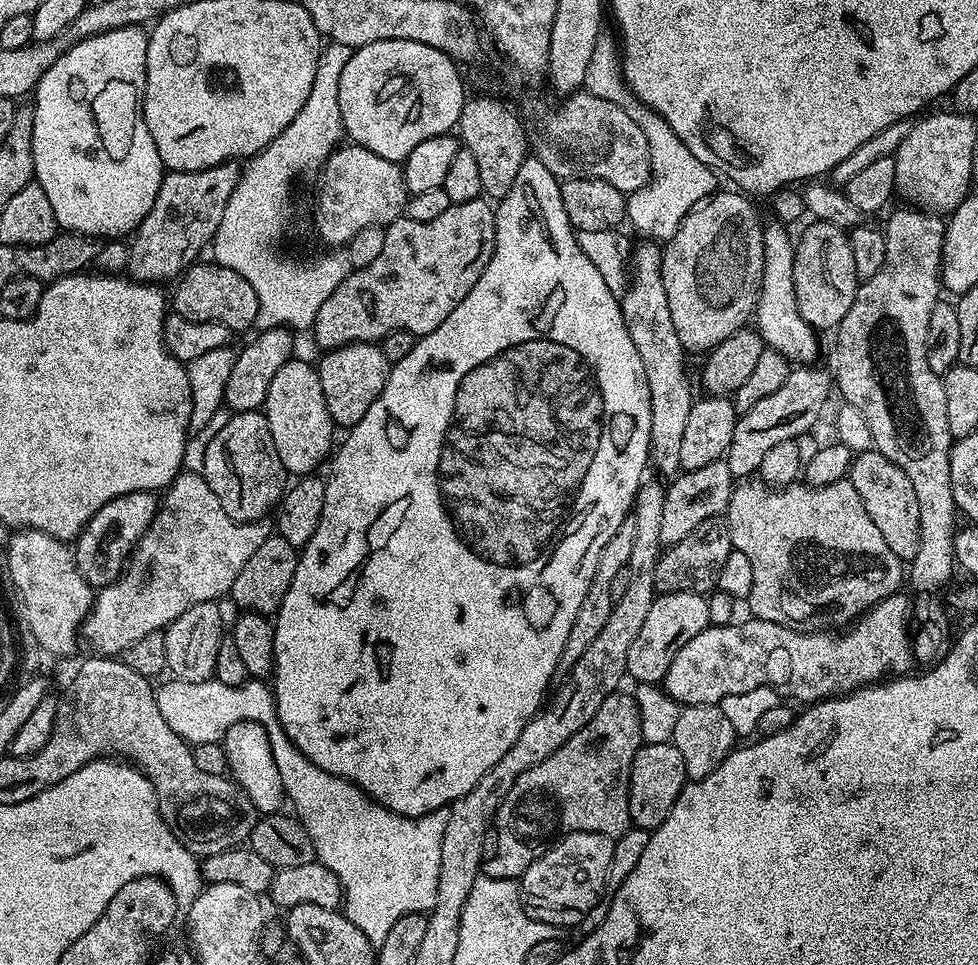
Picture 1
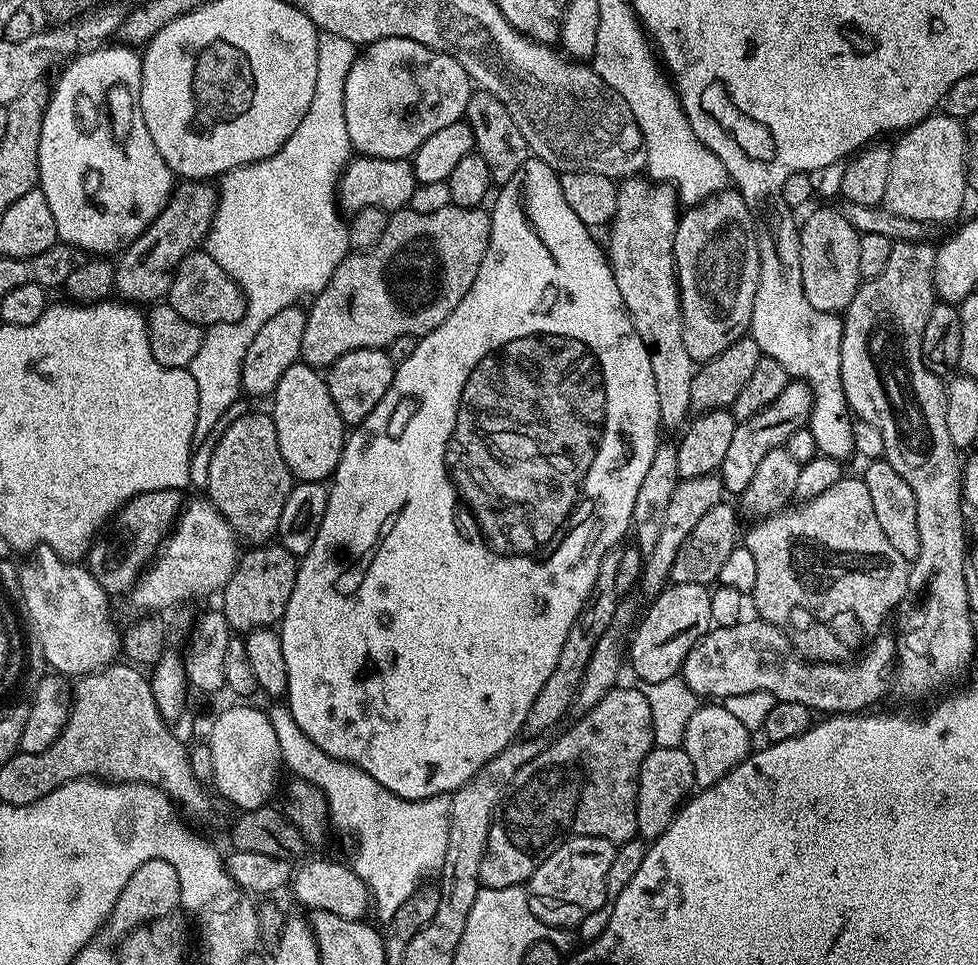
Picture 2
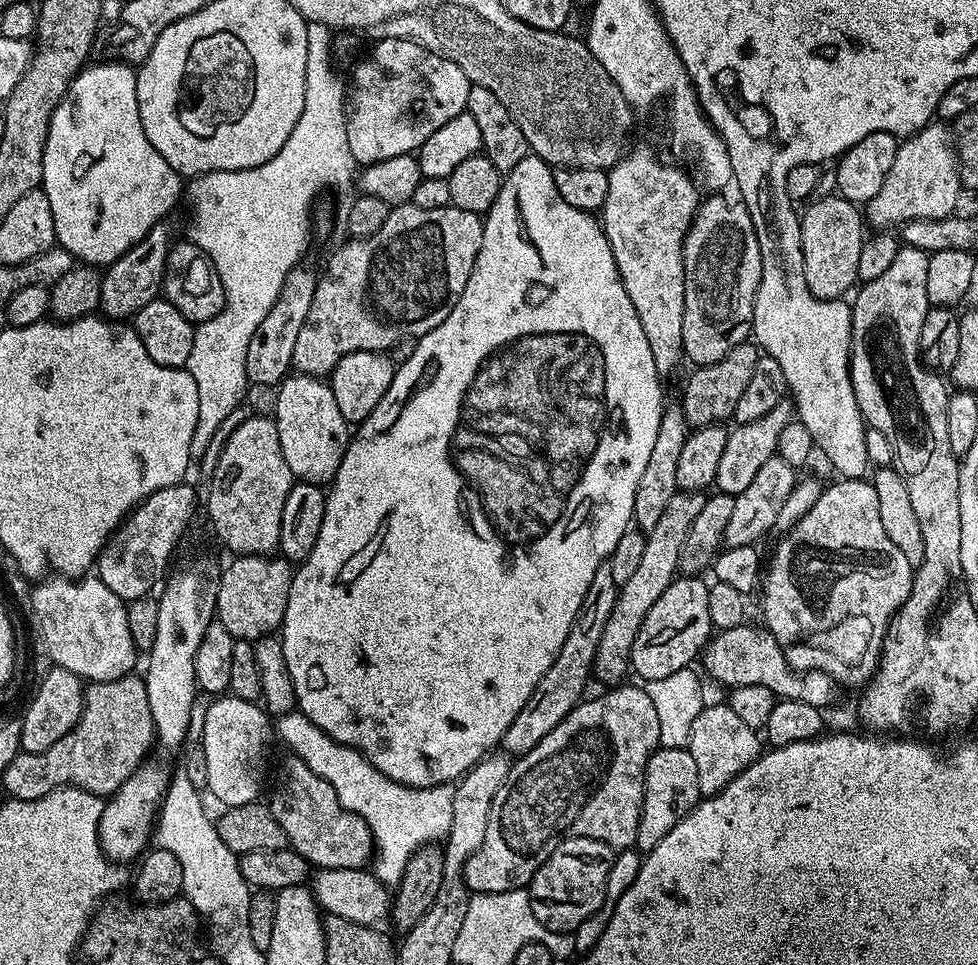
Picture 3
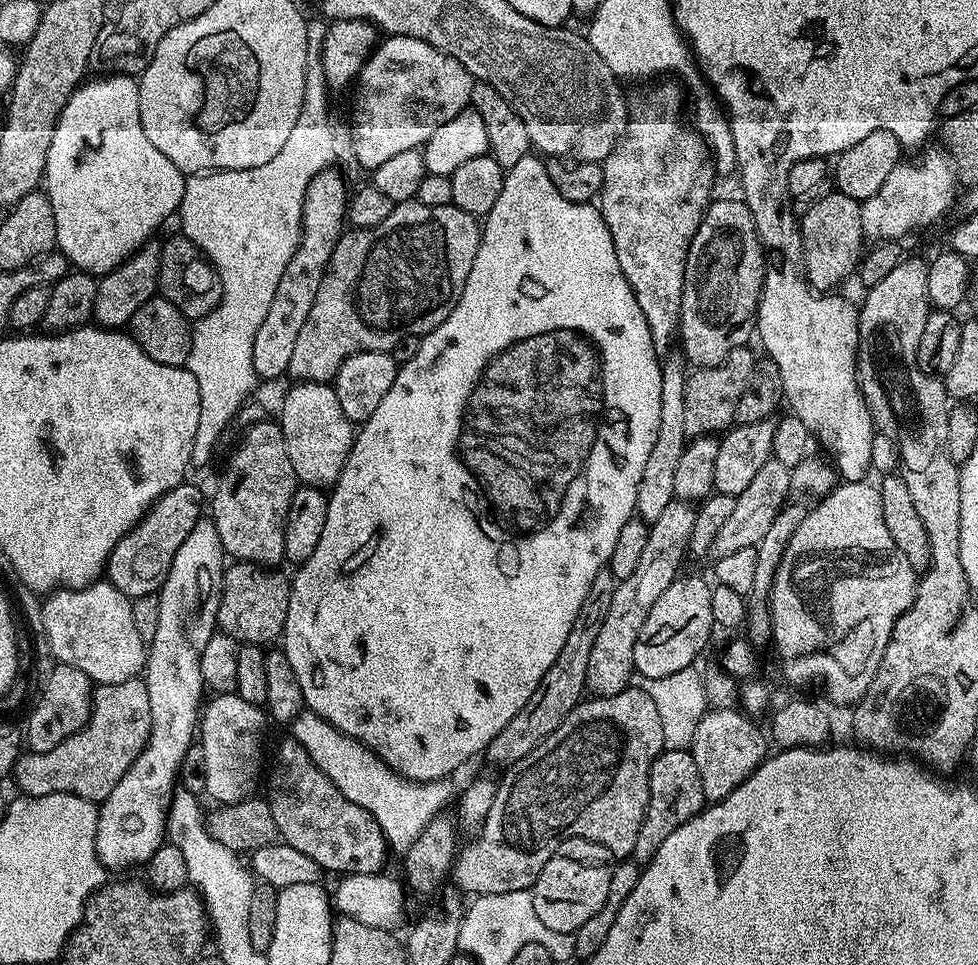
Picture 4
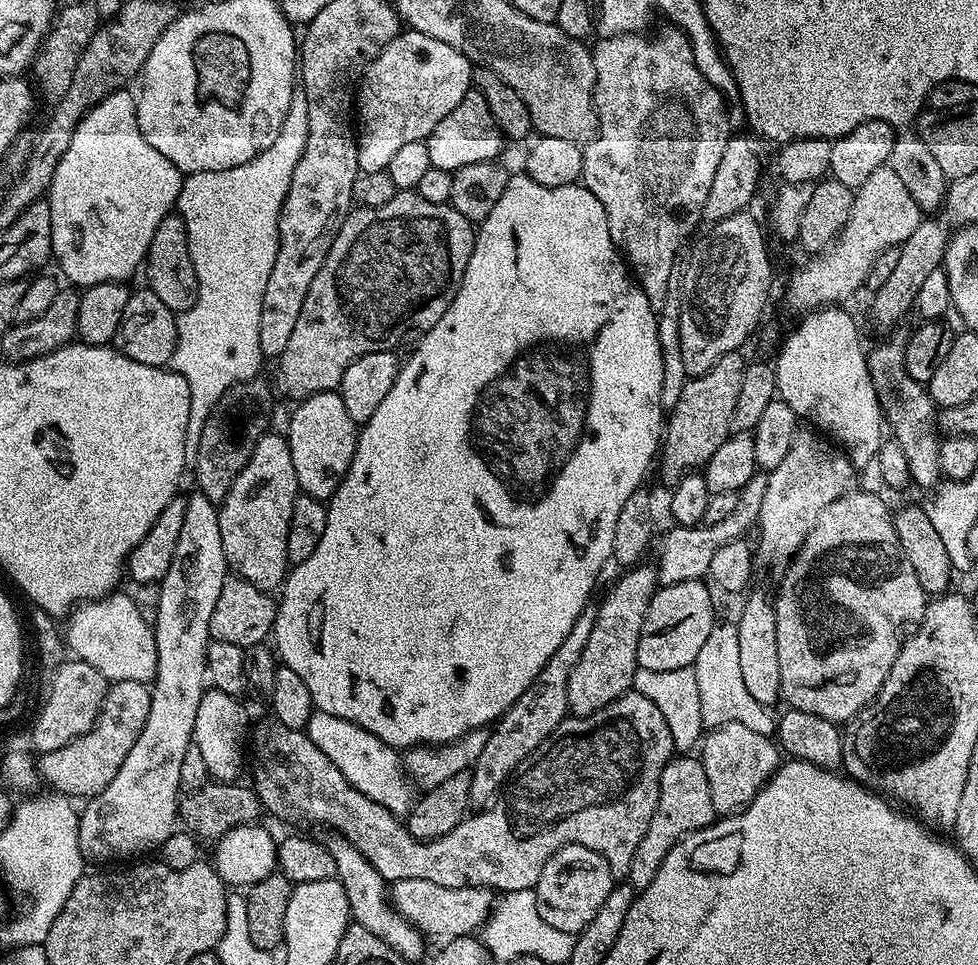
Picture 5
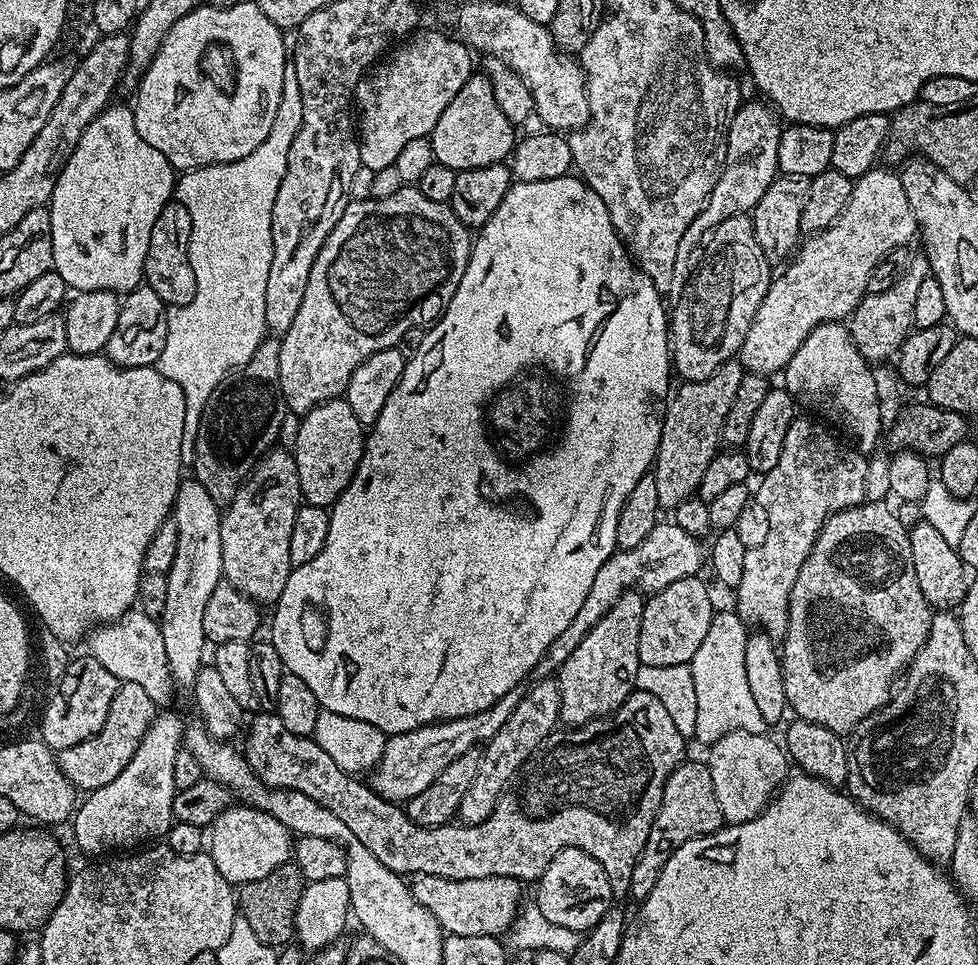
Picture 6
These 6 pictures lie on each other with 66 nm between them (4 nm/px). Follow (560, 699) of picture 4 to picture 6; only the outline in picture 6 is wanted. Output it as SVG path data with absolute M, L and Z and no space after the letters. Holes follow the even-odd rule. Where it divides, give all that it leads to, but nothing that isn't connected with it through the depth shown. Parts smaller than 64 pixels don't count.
M540 678L537 684L527 693L521 695L514 714L506 718L502 730L494 734L488 743L483 745L478 775L474 777L474 786L466 790L466 798L462 798L459 819L465 824L486 822L502 793L515 781L525 762L544 744L546 737L557 731L560 724L560 685L555 679Z

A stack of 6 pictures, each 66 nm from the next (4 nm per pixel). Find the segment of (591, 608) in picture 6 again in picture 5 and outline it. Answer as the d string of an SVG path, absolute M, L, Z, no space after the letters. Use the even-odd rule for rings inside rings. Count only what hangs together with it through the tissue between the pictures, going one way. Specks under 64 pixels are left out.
M754 474L750 482L740 489L738 493L738 506L734 514L722 518L722 522L704 524L694 528L672 526L660 544L660 564L658 563L658 580L661 585L690 582L691 580L704 580L710 570L710 562L714 553L726 546L726 542L734 542L745 535L748 527L755 525L760 519L762 498L766 498L768 477L764 474Z

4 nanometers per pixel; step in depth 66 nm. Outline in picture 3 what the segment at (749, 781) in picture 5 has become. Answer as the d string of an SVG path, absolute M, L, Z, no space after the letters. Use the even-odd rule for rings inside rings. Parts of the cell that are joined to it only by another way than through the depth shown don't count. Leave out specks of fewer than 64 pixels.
M709 703L705 706L690 729L687 749L694 754L698 766L698 786L701 797L719 796L720 791L731 782L739 772L746 771L762 754L761 737L757 729L746 726L738 714L727 703Z

